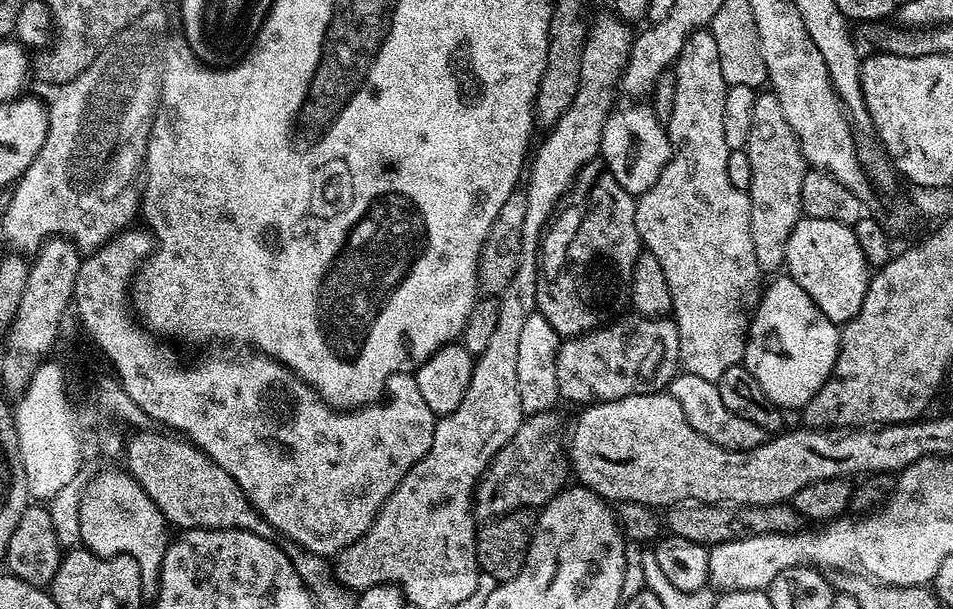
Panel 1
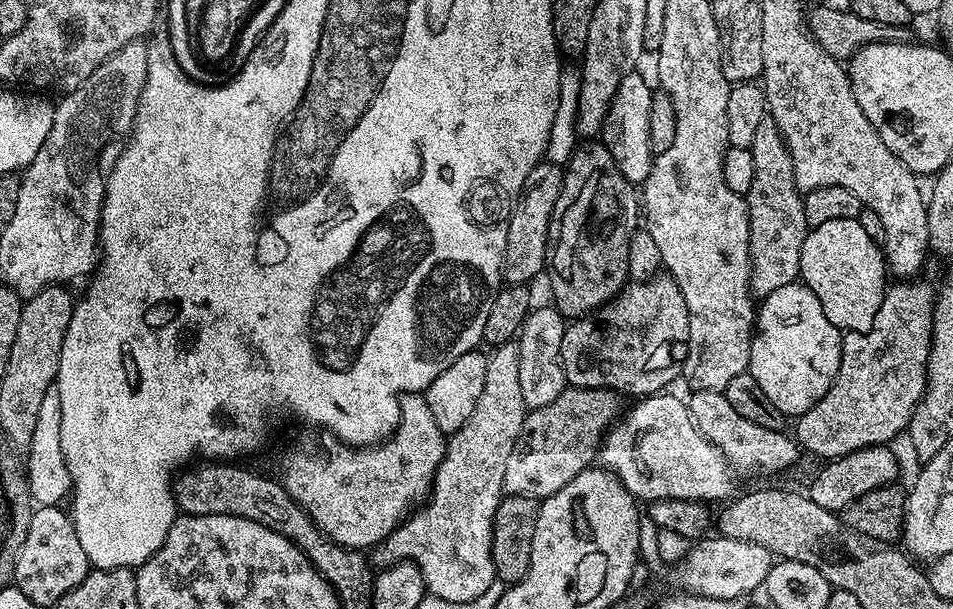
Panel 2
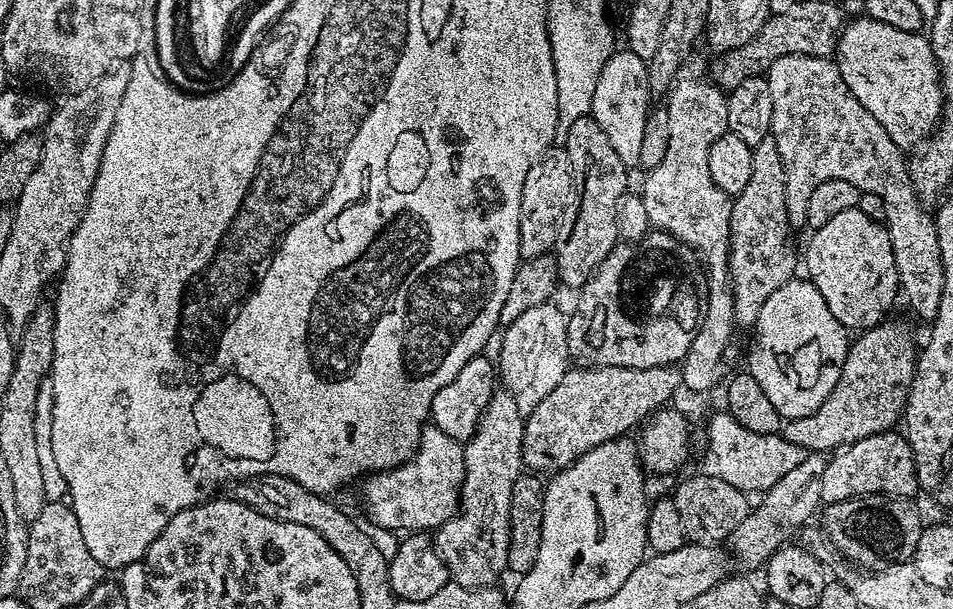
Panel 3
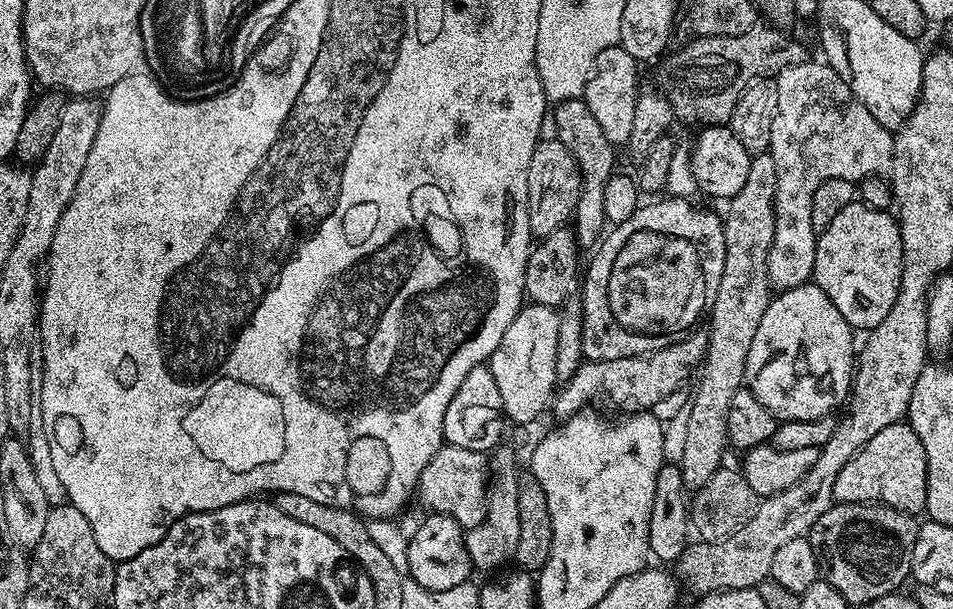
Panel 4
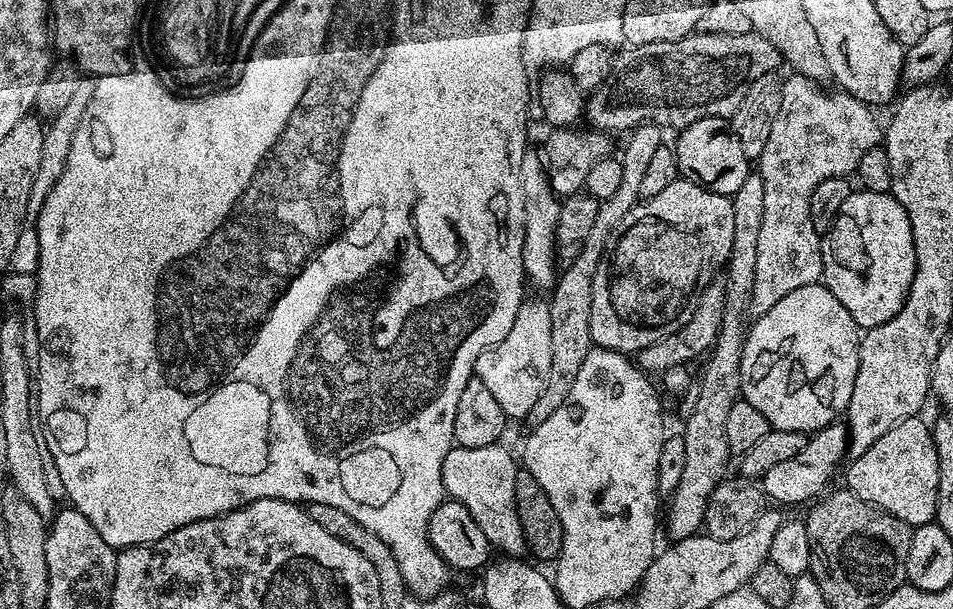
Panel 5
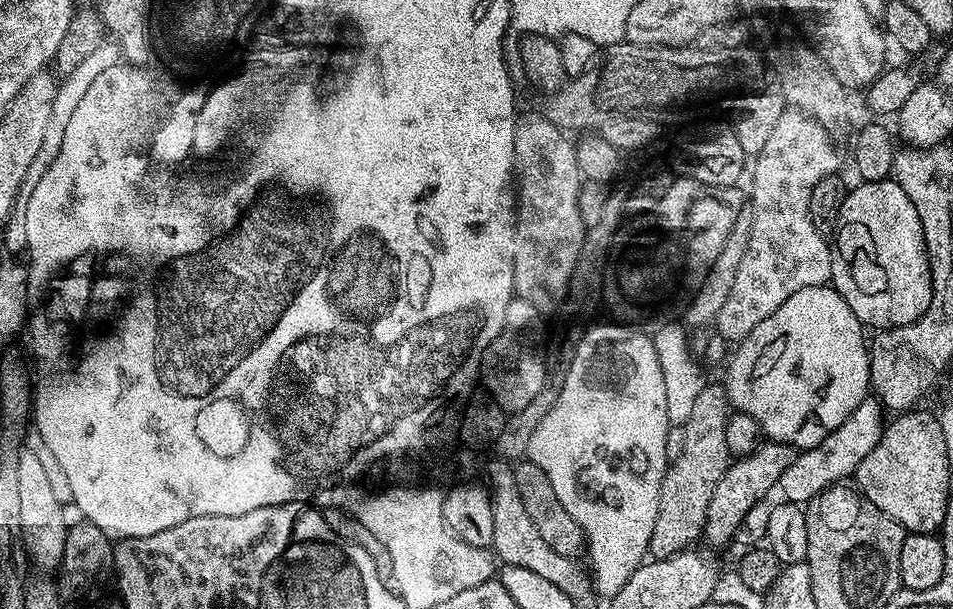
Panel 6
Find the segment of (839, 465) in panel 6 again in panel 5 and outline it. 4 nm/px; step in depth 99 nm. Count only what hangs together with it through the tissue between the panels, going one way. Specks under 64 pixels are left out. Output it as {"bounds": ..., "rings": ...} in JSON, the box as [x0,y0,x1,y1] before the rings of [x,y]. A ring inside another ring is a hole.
{"bounds":[762,423,848,504],"rings":[[[843,423],[828,424],[822,430],[811,433],[809,435],[806,446],[802,446],[802,451],[794,458],[790,458],[790,462],[781,462],[778,466],[774,466],[771,470],[766,470],[766,474],[762,477],[762,487],[765,497],[769,501],[777,500],[780,504],[804,504],[815,501],[817,497],[825,491],[824,486],[828,479],[836,472],[836,467],[840,464],[840,459],[848,456],[848,429]]]}

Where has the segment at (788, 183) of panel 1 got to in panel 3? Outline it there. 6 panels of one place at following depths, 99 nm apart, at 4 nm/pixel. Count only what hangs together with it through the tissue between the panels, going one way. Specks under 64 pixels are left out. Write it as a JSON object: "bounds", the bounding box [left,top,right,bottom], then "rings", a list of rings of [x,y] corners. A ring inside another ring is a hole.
{"bounds":[728,140,798,329],"rings":[[[763,140],[758,142],[758,146],[752,149],[752,161],[750,162],[750,182],[746,182],[746,187],[734,197],[732,201],[732,213],[730,214],[730,238],[728,239],[728,273],[732,279],[732,297],[734,298],[734,318],[737,325],[741,329],[751,329],[755,325],[758,314],[765,304],[766,298],[770,298],[770,294],[774,294],[774,290],[778,290],[778,286],[786,286],[786,282],[793,279],[797,275],[796,264],[798,268],[798,252],[792,249],[792,240],[788,237],[790,225],[788,222],[788,211],[786,210],[786,174],[782,166],[782,154],[778,154],[778,146],[771,140]]]}

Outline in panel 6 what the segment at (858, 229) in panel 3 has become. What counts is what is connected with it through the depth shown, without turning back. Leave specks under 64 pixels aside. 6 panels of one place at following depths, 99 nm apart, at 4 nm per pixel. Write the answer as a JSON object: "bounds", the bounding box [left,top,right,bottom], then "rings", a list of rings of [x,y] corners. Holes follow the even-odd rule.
{"bounds":[830,178,932,329],"rings":[[[894,178],[878,182],[865,180],[857,185],[853,192],[851,189],[845,195],[842,210],[838,214],[830,284],[846,302],[846,306],[854,310],[861,324],[869,329],[901,328],[914,322],[923,314],[926,306],[930,306],[932,279],[926,242],[922,238],[922,222],[918,218],[918,210],[914,210],[914,202],[910,202],[906,190],[902,190]]]}

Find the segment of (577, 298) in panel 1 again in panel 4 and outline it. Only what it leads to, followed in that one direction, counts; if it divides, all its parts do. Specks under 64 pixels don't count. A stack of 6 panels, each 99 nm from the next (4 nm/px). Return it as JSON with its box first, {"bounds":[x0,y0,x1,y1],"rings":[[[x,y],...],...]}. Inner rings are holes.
{"bounds":[554,99,617,249],"rings":[[[584,99],[567,100],[557,104],[554,108],[554,116],[555,112],[555,139],[560,140],[562,146],[566,146],[566,150],[570,150],[570,154],[578,162],[578,170],[580,171],[580,197],[574,213],[576,242],[581,249],[588,247],[591,249],[601,239],[606,228],[602,198],[606,194],[606,182],[610,182],[610,178],[617,171],[617,149],[606,138],[602,126],[598,126],[594,114],[590,114],[590,106],[586,106]]]}

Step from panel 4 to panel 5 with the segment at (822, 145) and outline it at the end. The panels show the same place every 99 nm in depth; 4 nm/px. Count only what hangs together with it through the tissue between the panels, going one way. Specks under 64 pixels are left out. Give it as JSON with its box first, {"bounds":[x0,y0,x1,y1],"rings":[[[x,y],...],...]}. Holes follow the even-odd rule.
{"bounds":[750,76,882,314],"rings":[[[805,76],[789,77],[782,83],[782,106],[778,106],[778,118],[770,126],[770,139],[758,161],[764,198],[750,305],[756,314],[770,310],[798,286],[810,286],[823,277],[822,236],[810,222],[810,194],[826,178],[855,173],[866,150],[877,147],[882,140],[882,124],[872,117],[869,105],[843,90],[827,92]]]}

